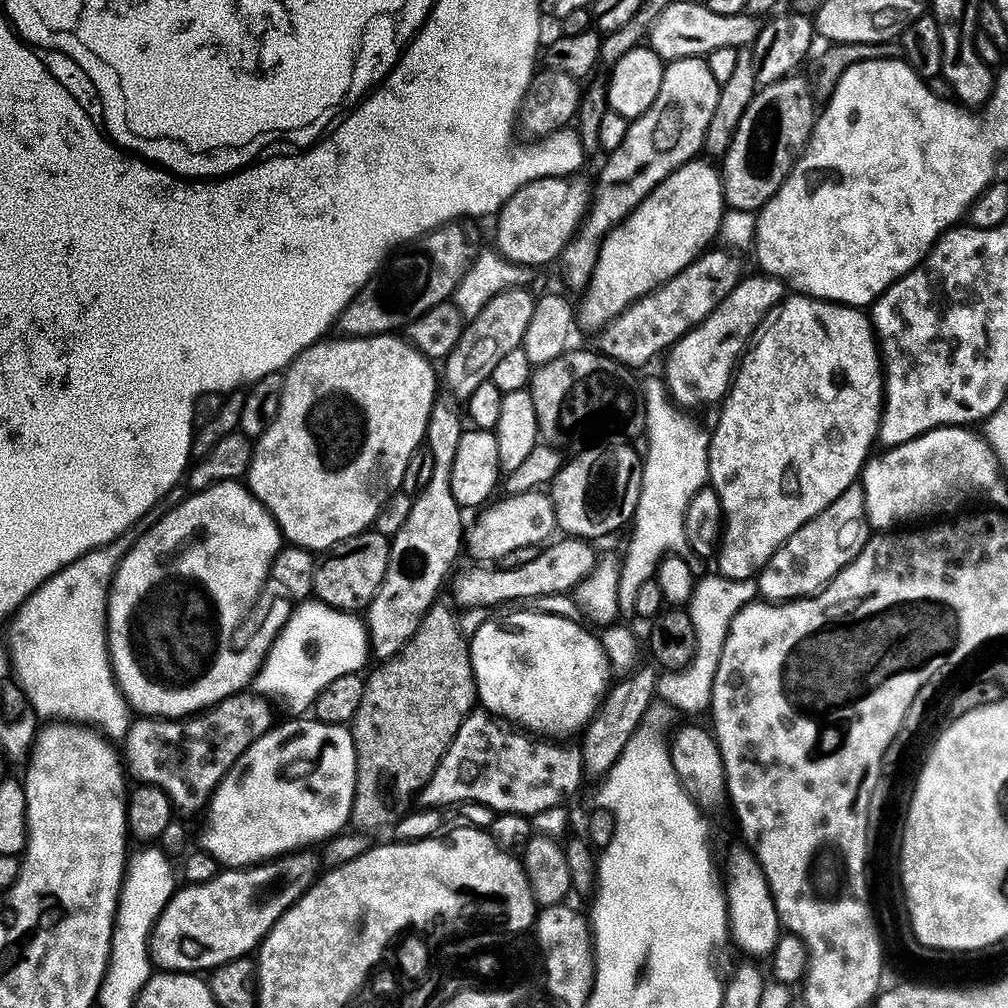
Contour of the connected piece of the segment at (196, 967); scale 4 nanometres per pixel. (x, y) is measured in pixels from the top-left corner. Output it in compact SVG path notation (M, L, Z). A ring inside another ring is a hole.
M297 850L251 868L221 871L205 884L181 887L152 930L153 965L162 972L208 974L226 962L255 953L272 927L316 883L320 864L310 853Z

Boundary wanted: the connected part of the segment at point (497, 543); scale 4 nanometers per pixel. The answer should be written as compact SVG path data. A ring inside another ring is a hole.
M537 490L524 493L521 496L509 495L504 500L497 502L493 508L485 507L480 517L476 520L476 525L466 536L466 548L476 562L500 562L503 556L508 556L511 552L518 552L522 548L530 548L534 544L543 545L549 539L548 535L552 531L557 531L556 510L552 502L551 495Z

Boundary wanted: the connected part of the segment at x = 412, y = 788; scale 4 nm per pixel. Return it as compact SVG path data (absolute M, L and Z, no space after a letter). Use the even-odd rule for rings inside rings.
M433 606L428 609L427 616L424 617L424 621L420 623L420 628L418 631L414 634L414 638L409 641L407 645L399 653L397 653L396 656L392 657L391 659L388 659L386 661L383 661L379 665L380 669L377 670L376 673L373 674L372 677L367 677L366 683L364 685L364 697L362 698L362 702L358 706L358 712L356 716L353 718L351 725L350 725L350 731L352 733L352 737L354 738L354 746L356 747L356 793L354 794L354 802L352 803L352 819L351 823L355 825L357 829L361 833L364 834L372 834L372 831L375 830L375 828L384 828L387 829L389 825L393 823L394 817L397 815L396 807L399 806L399 804L404 804L407 802L408 799L419 797L420 791L427 786L427 784L430 782L430 778L434 774L434 770L440 765L440 759L443 758L443 756L446 754L446 750L451 746L451 744L454 742L454 738L458 734L458 730L462 726L462 722L470 715L470 713L473 711L474 705L477 703L478 697L476 695L476 679L474 678L474 674L472 673L472 653L470 651L470 644L469 641L466 639L466 636L463 636L462 633L459 632L458 629L456 629L456 620L454 617L452 617L452 612L448 608L440 608L441 606Z

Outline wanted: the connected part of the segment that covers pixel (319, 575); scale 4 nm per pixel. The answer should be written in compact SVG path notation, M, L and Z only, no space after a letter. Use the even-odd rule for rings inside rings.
M369 530L363 536L356 536L350 542L349 552L337 551L337 556L329 555L324 565L317 567L312 573L311 591L316 591L315 599L322 604L329 604L339 612L357 611L356 607L372 603L376 591L382 586L384 577L388 575L390 563L390 540L377 530Z

